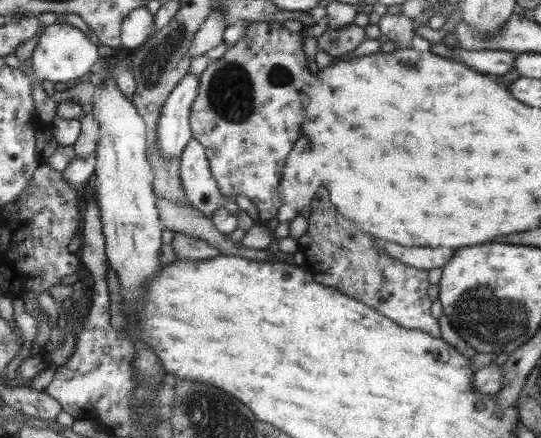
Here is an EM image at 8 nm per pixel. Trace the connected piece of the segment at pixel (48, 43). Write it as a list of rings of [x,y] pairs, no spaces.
[[[68,22],[44,26],[28,60],[32,72],[38,79],[49,80],[52,83],[76,83],[76,78],[86,74],[94,62],[96,62],[96,46],[78,28],[68,26]]]

